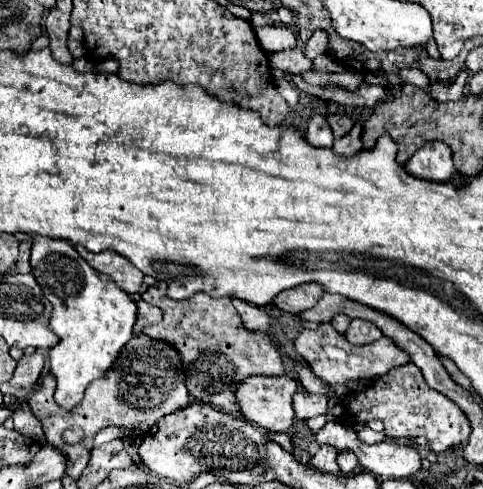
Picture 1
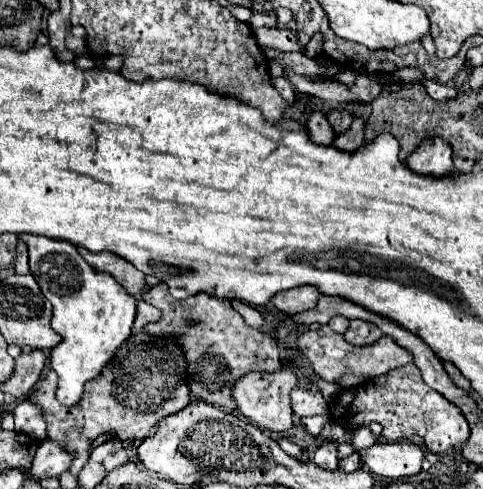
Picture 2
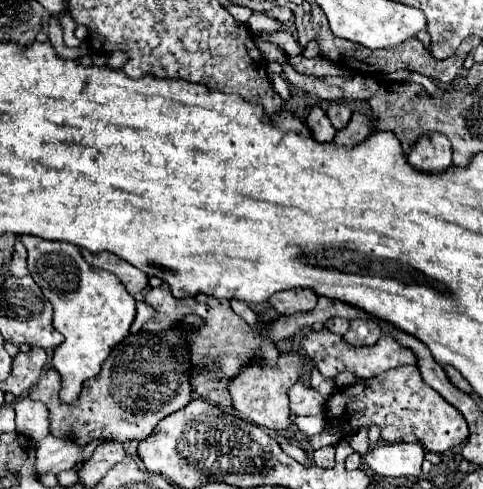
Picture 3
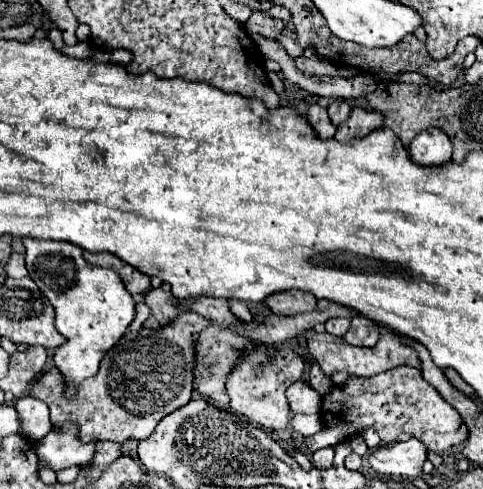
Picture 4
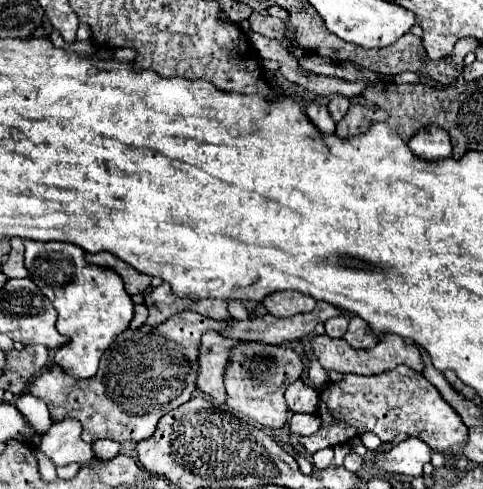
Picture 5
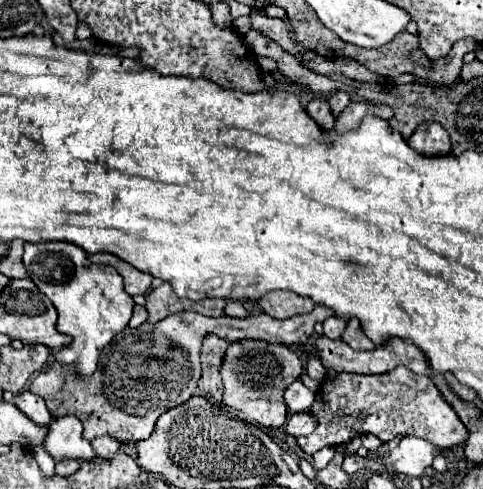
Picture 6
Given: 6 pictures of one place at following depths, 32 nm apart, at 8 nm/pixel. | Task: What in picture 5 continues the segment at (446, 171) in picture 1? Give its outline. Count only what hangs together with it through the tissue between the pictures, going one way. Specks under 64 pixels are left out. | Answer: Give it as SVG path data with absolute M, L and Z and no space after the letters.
M424 126L412 140L408 142L412 152L424 160L442 160L452 156L452 144L448 132L440 126Z

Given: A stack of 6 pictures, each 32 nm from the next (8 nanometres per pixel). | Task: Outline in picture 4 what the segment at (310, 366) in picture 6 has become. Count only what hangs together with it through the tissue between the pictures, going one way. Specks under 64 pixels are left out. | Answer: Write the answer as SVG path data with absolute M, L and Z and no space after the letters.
M312 364L312 368L310 368L310 380L308 380L308 384L310 384L314 390L318 390L320 394L326 394L326 392L330 392L332 380L330 380L328 376L324 376L324 374L322 374L322 370L318 368L318 364Z

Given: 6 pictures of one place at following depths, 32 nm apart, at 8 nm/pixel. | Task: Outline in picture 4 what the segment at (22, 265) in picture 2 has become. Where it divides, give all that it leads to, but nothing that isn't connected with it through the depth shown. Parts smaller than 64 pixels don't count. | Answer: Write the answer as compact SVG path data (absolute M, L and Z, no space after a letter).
M20 238L12 240L12 254L6 262L6 276L10 278L24 278L28 276L28 270L24 266L24 244Z

